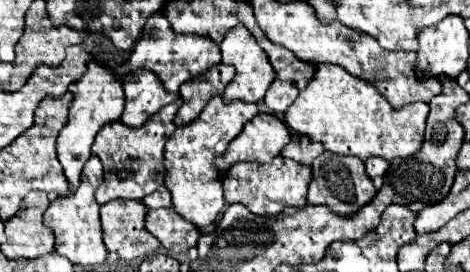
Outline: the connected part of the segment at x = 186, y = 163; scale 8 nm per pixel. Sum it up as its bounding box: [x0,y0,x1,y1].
[164,97,258,227]

